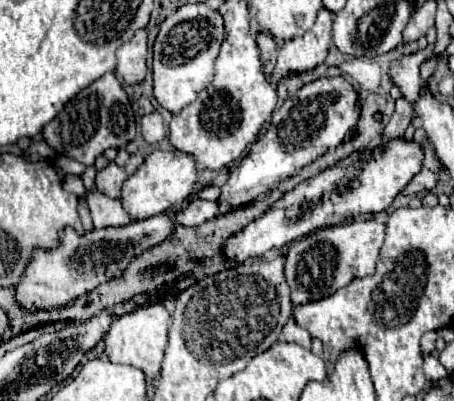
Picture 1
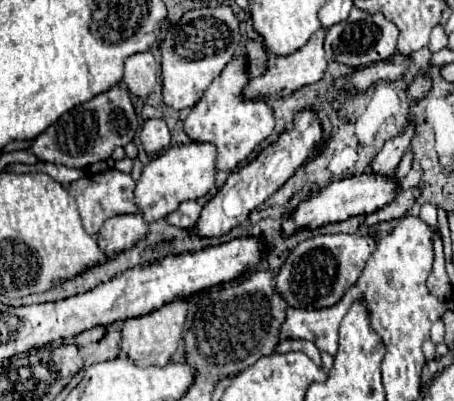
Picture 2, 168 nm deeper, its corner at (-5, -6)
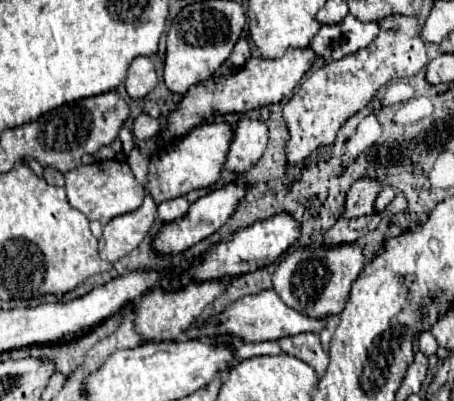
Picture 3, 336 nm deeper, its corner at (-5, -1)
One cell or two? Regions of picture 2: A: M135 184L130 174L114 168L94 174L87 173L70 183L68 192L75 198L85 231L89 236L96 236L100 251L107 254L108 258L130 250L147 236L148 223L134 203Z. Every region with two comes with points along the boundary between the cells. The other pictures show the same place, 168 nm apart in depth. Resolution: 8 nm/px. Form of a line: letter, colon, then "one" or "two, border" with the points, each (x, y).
A: two, border (140, 212), (115, 214), (109, 217), (99, 227), (96, 236)

